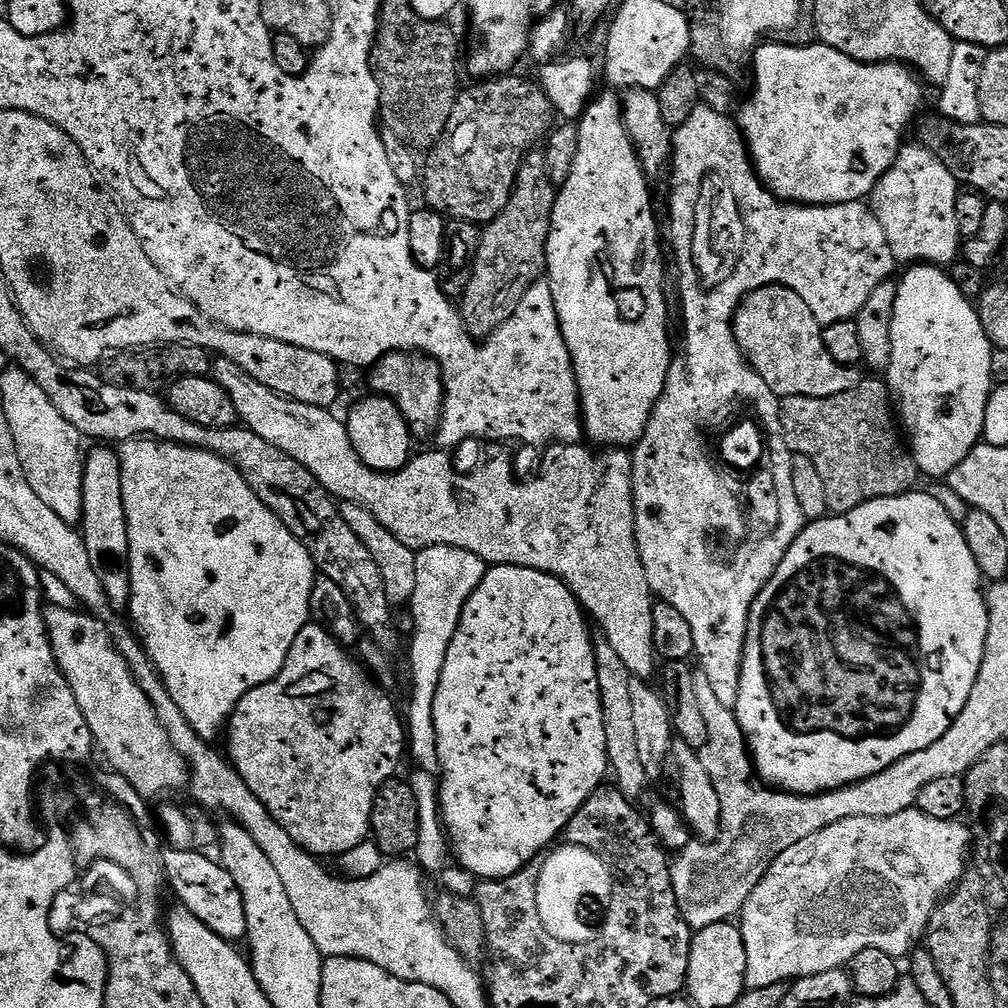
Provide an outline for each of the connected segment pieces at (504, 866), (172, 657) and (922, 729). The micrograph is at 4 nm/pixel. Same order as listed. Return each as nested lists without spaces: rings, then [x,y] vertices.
[[[498,564],[489,567],[488,572],[482,578],[482,582],[474,590],[474,594],[470,594],[470,598],[466,602],[466,606],[460,615],[460,625],[454,634],[454,638],[450,642],[450,650],[446,650],[446,666],[442,666],[442,678],[438,682],[438,694],[434,694],[434,730],[438,734],[438,758],[440,759],[440,770],[438,773],[439,781],[439,800],[440,814],[443,817],[444,829],[447,832],[447,838],[450,845],[451,855],[454,857],[455,863],[459,867],[469,871],[480,882],[495,882],[497,880],[505,880],[506,877],[512,876],[516,872],[520,872],[523,868],[529,867],[533,862],[532,859],[551,842],[555,836],[559,837],[567,828],[570,818],[574,818],[574,814],[584,805],[596,789],[605,783],[606,777],[609,775],[608,755],[606,754],[606,726],[602,722],[602,698],[598,690],[598,670],[596,669],[596,645],[594,643],[593,629],[588,629],[589,621],[586,619],[586,613],[580,607],[580,601],[571,592],[562,581],[556,576],[551,576],[545,572],[538,570],[530,570],[522,566],[510,566],[509,564]]]
[[[137,438],[121,443],[118,451],[120,454],[120,465],[122,466],[122,498],[126,506],[126,522],[128,523],[128,533],[130,534],[130,578],[132,579],[130,616],[136,619],[136,624],[134,623],[135,631],[138,633],[138,639],[144,651],[147,652],[149,660],[155,664],[156,671],[159,672],[161,680],[163,680],[165,686],[168,687],[169,694],[178,701],[182,714],[186,718],[186,722],[190,722],[192,729],[196,731],[203,740],[216,742],[219,736],[221,739],[227,722],[232,716],[234,709],[238,706],[238,702],[241,698],[250,690],[254,690],[258,686],[270,682],[279,674],[282,670],[282,666],[286,662],[286,654],[290,654],[290,646],[294,646],[294,638],[309,624],[310,617],[313,615],[312,587],[316,585],[318,579],[316,563],[312,561],[312,556],[306,550],[306,546],[302,546],[298,541],[293,540],[291,534],[284,531],[284,527],[279,524],[275,516],[271,514],[263,514],[264,516],[246,516],[246,498],[248,499],[247,485],[238,482],[236,470],[231,468],[230,462],[224,461],[221,456],[215,456],[212,452],[204,452],[201,448],[185,448],[183,444],[166,444],[163,440],[153,440],[151,438]]]
[[[913,490],[911,492],[903,492],[900,496],[878,498],[877,500],[866,502],[849,512],[828,514],[824,519],[805,523],[804,529],[791,537],[788,549],[778,566],[778,570],[774,570],[774,574],[768,579],[766,586],[758,594],[748,619],[744,657],[742,658],[742,674],[740,675],[740,689],[738,690],[738,702],[734,711],[736,720],[742,726],[744,742],[747,744],[748,751],[754,761],[755,771],[765,785],[782,792],[793,792],[795,796],[818,796],[822,792],[834,792],[838,788],[845,788],[848,784],[857,784],[860,780],[870,778],[874,774],[894,766],[902,758],[906,758],[918,750],[926,750],[934,742],[938,742],[938,738],[942,738],[942,734],[946,734],[946,730],[950,730],[954,718],[958,718],[958,714],[962,714],[962,710],[970,698],[970,690],[974,690],[974,682],[978,678],[978,670],[982,666],[982,654],[986,646],[986,626],[988,625],[988,601],[985,589],[983,587],[980,589],[980,584],[982,585],[980,567],[978,562],[974,562],[974,554],[970,554],[970,546],[966,546],[963,527],[949,514],[943,499],[936,498],[935,500],[930,493],[920,491]]]

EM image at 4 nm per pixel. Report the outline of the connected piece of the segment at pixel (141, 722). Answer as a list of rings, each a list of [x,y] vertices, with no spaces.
[[[45,607],[44,625],[50,638],[50,646],[54,650],[54,658],[66,678],[70,682],[70,690],[74,690],[74,698],[78,698],[78,706],[82,709],[82,718],[90,726],[93,745],[108,759],[107,767],[113,772],[122,774],[138,790],[138,794],[147,802],[160,800],[163,796],[172,796],[189,787],[188,764],[170,746],[170,738],[146,694],[136,683],[132,667],[122,658],[122,654],[112,644],[108,629],[101,620],[84,610],[71,612],[68,608]]]

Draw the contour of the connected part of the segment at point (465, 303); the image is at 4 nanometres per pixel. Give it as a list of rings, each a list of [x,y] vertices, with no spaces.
[[[543,151],[529,152],[518,170],[516,185],[506,210],[502,210],[502,214],[498,214],[498,218],[494,218],[494,222],[490,222],[480,233],[478,258],[472,267],[470,282],[458,304],[464,326],[474,338],[487,338],[500,329],[514,314],[518,302],[524,297],[524,291],[541,275],[542,265],[548,254],[548,235],[557,191],[557,185],[552,184],[548,177]]]

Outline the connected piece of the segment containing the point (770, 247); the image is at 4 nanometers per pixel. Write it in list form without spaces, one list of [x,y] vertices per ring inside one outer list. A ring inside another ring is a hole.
[[[699,103],[694,114],[682,122],[671,133],[672,138],[672,162],[671,167],[677,168],[671,177],[672,184],[676,187],[676,196],[668,200],[668,216],[673,220],[672,244],[676,247],[676,260],[680,267],[680,304],[684,307],[684,330],[682,340],[692,340],[692,360],[700,360],[700,352],[706,346],[706,342],[712,340],[729,340],[732,345],[736,343],[736,335],[732,332],[732,321],[736,318],[736,312],[740,308],[740,301],[754,290],[765,288],[771,284],[780,284],[783,288],[794,290],[806,306],[814,314],[814,318],[821,322],[834,320],[853,319],[866,306],[866,298],[874,294],[874,290],[882,281],[893,275],[892,271],[898,268],[894,254],[890,250],[890,242],[886,242],[886,234],[882,226],[878,226],[878,218],[874,218],[871,207],[867,203],[854,204],[790,204],[781,203],[776,196],[764,186],[764,181],[756,174],[752,167],[752,161],[748,154],[748,145],[744,137],[740,135],[740,127],[731,115],[715,113],[710,106]],[[706,170],[732,170],[732,176],[744,176],[746,186],[752,186],[752,232],[746,248],[746,256],[739,268],[724,280],[724,286],[720,286],[712,296],[704,298],[704,292],[696,284],[696,272],[692,270],[692,258],[690,254],[690,242],[692,242],[692,210],[694,200],[700,194],[700,180]]]

